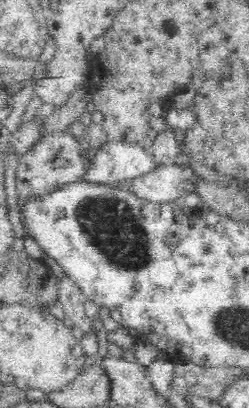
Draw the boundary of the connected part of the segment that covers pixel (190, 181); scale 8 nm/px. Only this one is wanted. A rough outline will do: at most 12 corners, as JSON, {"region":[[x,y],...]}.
{"region":[[188,165],[131,179],[150,202],[175,202],[202,182]]}

